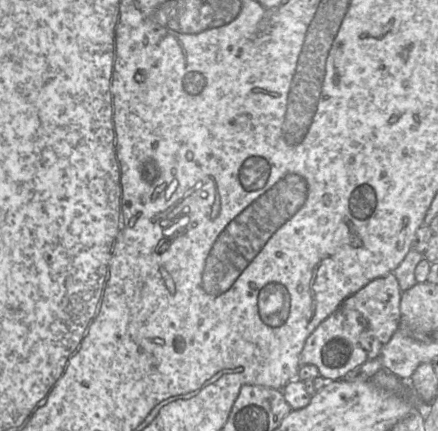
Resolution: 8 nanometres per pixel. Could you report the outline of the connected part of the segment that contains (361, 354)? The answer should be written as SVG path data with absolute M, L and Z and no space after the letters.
M391 272L370 281L359 291L347 297L337 310L323 320L306 339L300 355L300 365L313 364L318 368L320 377L327 381L335 381L342 379L349 371L361 364L376 359L400 326L401 294L398 280Z

